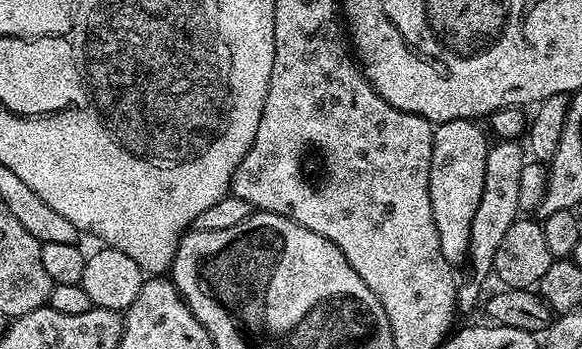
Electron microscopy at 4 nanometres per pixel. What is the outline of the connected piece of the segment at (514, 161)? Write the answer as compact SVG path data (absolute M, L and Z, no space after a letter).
M495 141L484 164L484 193L480 195L480 205L470 225L470 252L468 267L478 278L490 278L494 269L496 252L504 240L508 228L520 217L520 172L524 165L524 150L517 141Z

